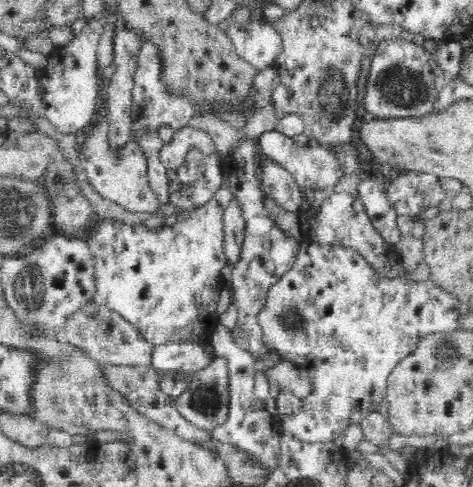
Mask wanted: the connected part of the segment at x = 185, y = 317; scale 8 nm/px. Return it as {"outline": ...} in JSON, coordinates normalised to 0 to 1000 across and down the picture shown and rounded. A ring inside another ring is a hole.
{"outline":[[[448,407],[414,425],[395,452],[372,456],[370,464],[355,458],[336,470],[317,470],[298,458],[283,464],[258,454],[203,450],[201,466],[192,466],[178,487],[190,513],[199,515],[195,522],[203,524],[203,561],[211,573],[211,610],[203,606],[199,618],[254,643],[288,667],[309,700],[326,708],[442,700],[455,667],[463,663],[457,630],[465,595],[476,587],[469,571],[469,552],[478,544],[474,437],[461,409]]]}

